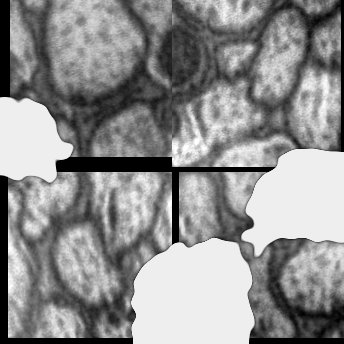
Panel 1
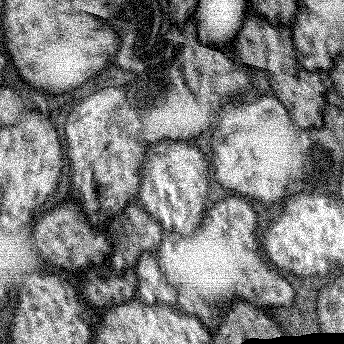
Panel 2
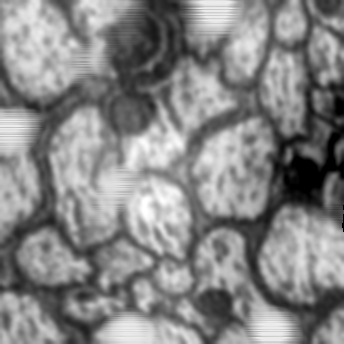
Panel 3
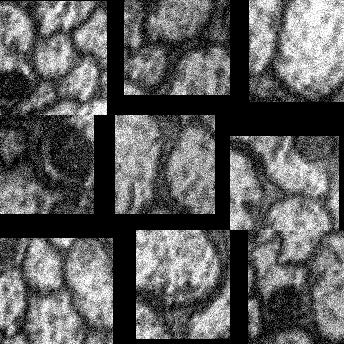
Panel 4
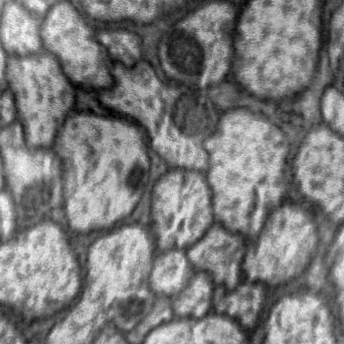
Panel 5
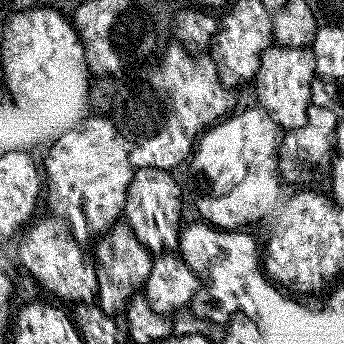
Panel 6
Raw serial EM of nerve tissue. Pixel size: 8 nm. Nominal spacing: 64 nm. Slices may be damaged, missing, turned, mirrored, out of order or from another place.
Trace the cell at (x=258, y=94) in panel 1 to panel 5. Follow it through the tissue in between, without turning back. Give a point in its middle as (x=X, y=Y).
(x=65, y=36)

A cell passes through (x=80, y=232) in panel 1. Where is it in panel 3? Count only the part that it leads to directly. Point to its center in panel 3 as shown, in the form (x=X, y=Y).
(x=43, y=257)

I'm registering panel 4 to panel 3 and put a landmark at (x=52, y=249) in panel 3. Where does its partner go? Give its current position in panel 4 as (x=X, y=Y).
(x=176, y=1)

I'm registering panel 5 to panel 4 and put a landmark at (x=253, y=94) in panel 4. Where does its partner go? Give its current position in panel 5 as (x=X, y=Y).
(x=215, y=106)

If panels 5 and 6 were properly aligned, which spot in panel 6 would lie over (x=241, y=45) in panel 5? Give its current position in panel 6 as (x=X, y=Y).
(x=73, y=55)

